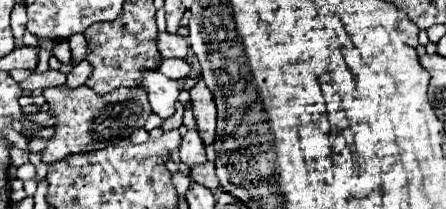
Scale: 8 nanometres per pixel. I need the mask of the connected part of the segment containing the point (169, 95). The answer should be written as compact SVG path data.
M142 70L142 86L148 92L152 112L168 118L176 110L176 100L180 92L180 82L162 76L158 70Z

